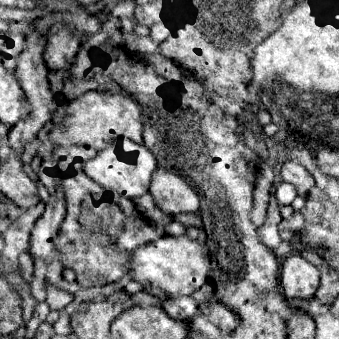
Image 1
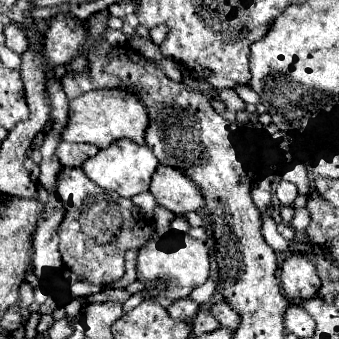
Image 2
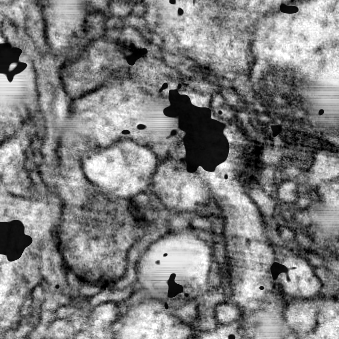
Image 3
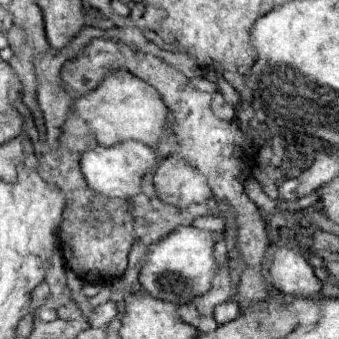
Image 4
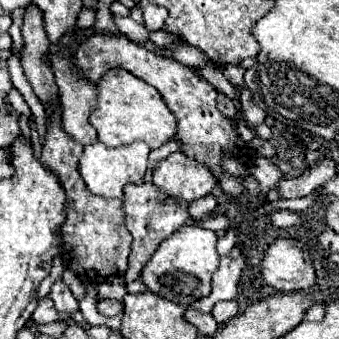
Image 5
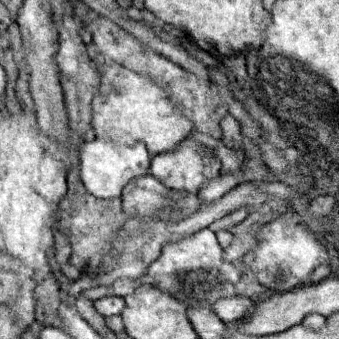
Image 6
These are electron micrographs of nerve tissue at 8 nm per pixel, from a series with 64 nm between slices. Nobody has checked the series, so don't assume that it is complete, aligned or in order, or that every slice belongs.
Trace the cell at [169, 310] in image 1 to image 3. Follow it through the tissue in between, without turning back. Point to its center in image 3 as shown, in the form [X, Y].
[187, 313]

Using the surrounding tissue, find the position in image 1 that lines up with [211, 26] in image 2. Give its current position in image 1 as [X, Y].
[211, 26]

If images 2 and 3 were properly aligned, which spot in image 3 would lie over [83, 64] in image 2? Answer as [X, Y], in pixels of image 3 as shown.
[83, 64]

